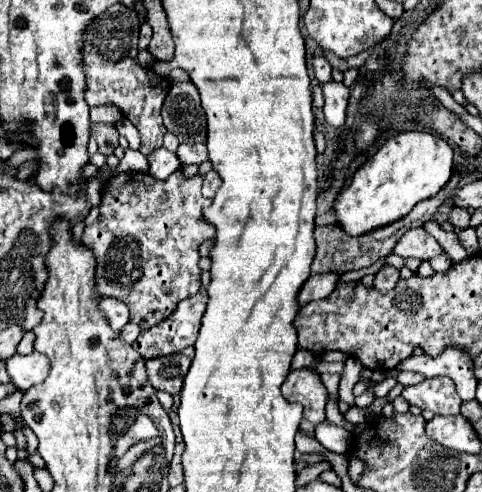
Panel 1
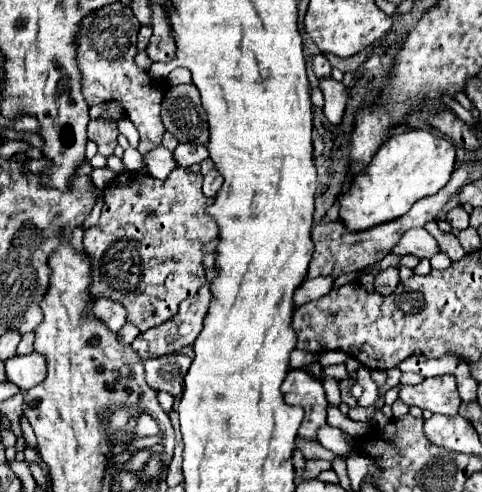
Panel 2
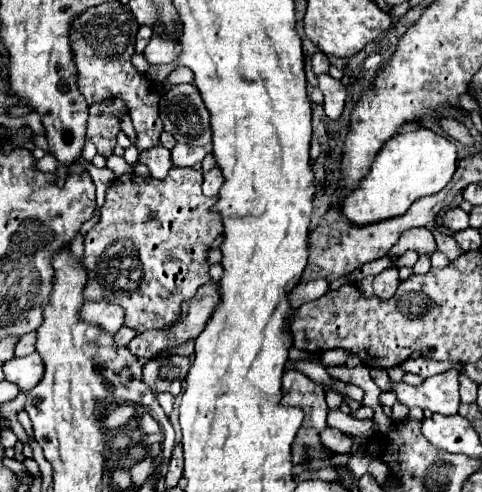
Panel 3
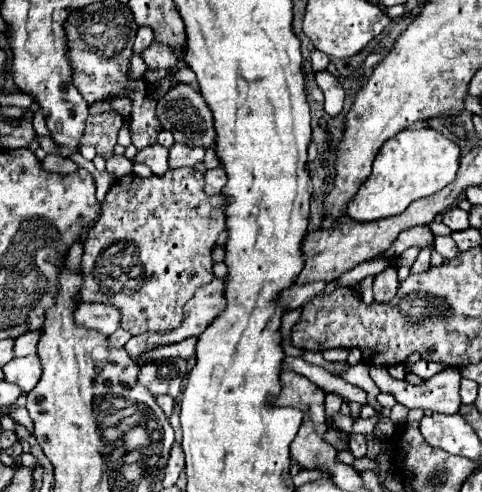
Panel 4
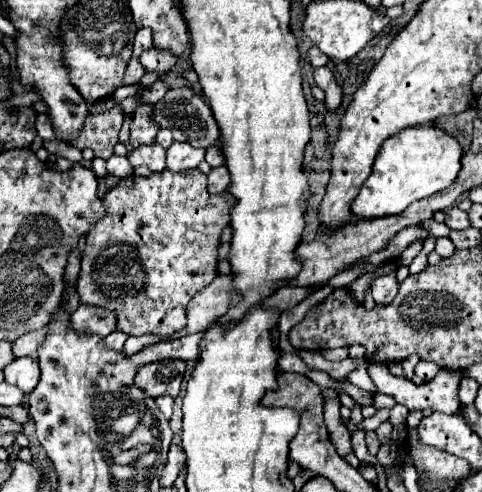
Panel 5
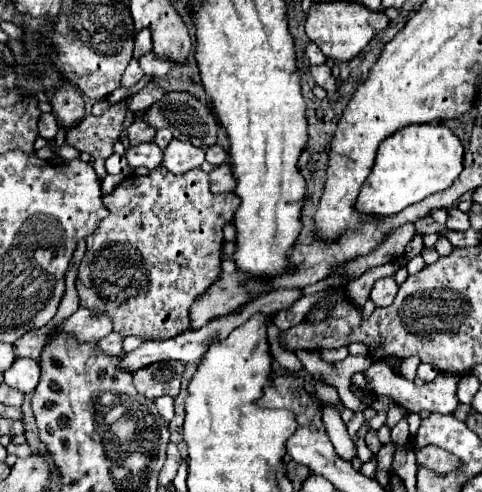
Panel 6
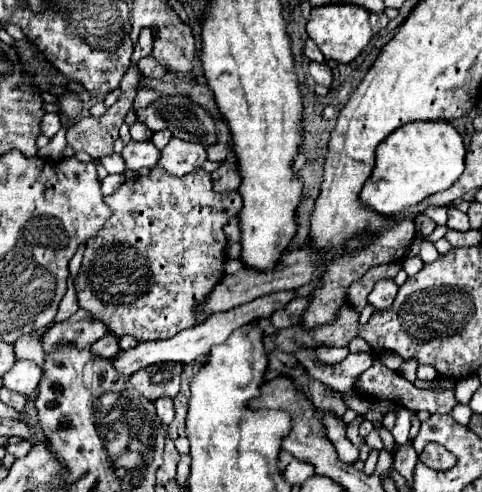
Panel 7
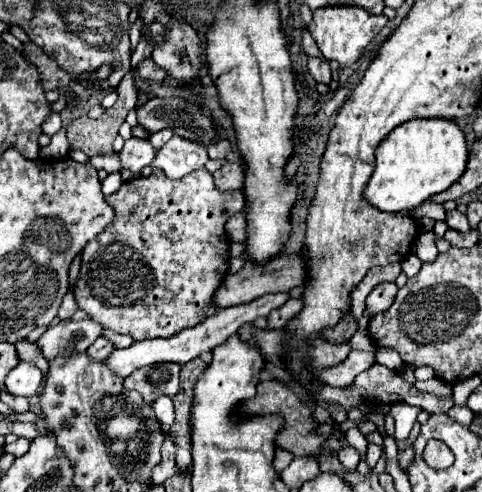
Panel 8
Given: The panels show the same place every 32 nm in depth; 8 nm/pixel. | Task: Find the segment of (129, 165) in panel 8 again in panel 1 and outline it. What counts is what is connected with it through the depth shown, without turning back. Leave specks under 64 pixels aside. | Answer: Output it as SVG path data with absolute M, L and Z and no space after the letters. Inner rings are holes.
M158 148L156 152L152 152L148 156L148 162L150 162L150 174L158 180L166 180L170 174L182 168L178 156L166 148Z

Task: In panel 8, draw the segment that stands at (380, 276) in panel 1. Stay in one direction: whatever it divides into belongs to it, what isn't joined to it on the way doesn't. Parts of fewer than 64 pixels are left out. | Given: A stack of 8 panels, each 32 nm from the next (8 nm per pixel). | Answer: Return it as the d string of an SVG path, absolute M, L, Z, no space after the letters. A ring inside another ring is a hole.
M380 282L366 298L366 308L370 310L370 314L374 316L376 312L384 312L392 306L394 296L396 296L398 288L394 282Z

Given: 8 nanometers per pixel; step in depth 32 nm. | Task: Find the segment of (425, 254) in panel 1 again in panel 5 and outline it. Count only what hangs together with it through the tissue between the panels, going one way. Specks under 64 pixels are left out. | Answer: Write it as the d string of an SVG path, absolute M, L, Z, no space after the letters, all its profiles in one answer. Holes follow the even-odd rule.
M412 226L412 228L404 228L400 230L388 248L384 248L384 252L376 252L376 256L370 256L368 260L362 260L360 264L378 264L378 262L388 262L388 260L394 260L396 256L400 258L400 254L416 240L424 242L428 238L428 230L420 228L420 226Z

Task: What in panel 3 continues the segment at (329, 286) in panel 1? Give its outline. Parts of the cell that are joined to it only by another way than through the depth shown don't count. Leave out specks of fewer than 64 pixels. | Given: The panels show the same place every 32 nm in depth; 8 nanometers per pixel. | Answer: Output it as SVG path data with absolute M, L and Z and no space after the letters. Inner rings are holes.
M310 280L310 282L300 282L292 292L290 292L290 306L296 310L302 304L316 300L328 292L330 282L328 280Z

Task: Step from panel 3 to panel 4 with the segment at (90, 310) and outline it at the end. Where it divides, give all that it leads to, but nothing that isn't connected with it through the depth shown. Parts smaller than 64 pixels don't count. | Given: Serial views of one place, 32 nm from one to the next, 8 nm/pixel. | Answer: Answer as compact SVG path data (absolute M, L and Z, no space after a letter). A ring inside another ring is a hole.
M82 302L76 310L76 322L88 328L96 328L106 336L110 336L120 328L120 310L108 304Z

